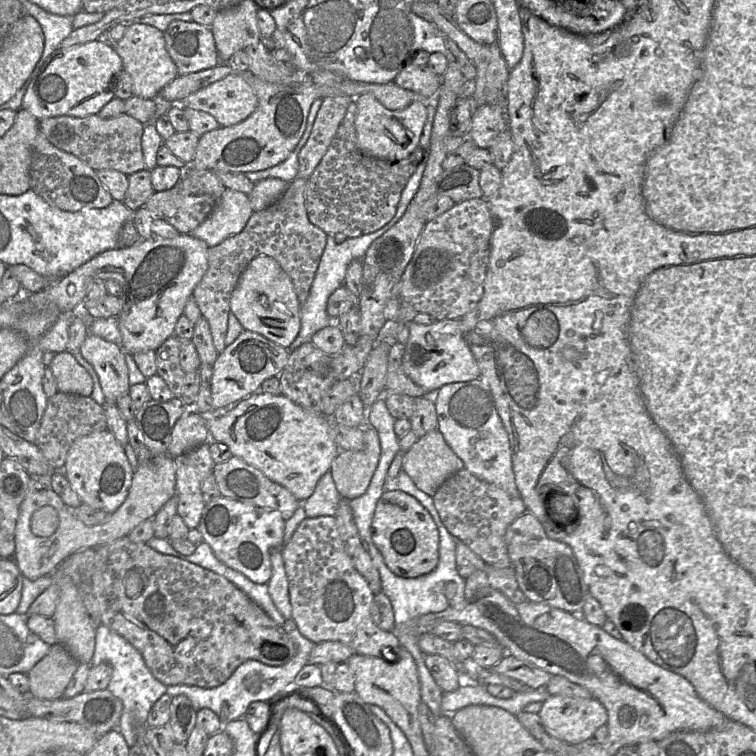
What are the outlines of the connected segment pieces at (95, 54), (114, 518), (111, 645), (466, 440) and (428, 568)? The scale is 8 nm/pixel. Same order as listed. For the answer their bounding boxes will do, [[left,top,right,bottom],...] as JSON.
[[22,40,123,121],[13,454,176,580],[90,624,167,750],[431,378,518,497],[372,490,439,578]]

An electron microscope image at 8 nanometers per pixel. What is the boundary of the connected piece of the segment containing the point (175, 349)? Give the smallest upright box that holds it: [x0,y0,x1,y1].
[156,334,186,398]

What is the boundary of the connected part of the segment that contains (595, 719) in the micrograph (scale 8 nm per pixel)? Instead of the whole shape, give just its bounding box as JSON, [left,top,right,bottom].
[538,695,608,744]

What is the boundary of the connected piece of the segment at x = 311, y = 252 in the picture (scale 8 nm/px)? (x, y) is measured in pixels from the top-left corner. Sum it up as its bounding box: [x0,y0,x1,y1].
[192,177,328,353]

